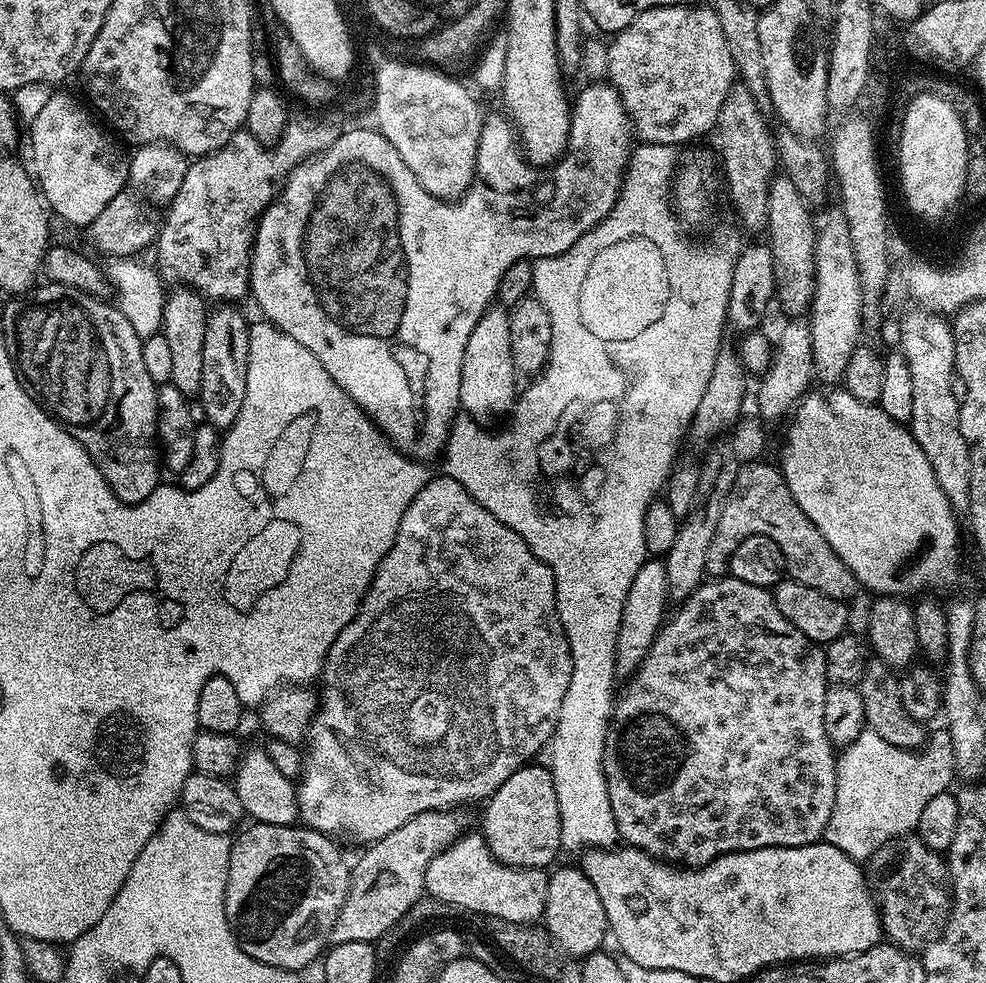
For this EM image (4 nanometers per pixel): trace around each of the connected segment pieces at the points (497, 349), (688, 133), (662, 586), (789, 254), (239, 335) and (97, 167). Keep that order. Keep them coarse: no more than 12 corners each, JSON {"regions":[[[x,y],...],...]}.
{"regions":[[[503,307],[478,318],[460,406],[476,422],[511,413],[518,373]],[[646,10],[607,83],[646,144],[715,129],[738,80],[718,14]],[[663,559],[630,582],[616,639],[616,674],[631,677],[666,623]],[[785,174],[772,178],[767,239],[775,299],[809,311],[817,225]],[[208,313],[203,419],[227,430],[246,398],[249,321]],[[70,93],[30,123],[45,205],[87,226],[129,183],[128,160]]]}

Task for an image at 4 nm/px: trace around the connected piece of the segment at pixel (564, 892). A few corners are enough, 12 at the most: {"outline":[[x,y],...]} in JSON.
{"outline":[[583,867],[549,875],[542,924],[583,958],[605,947],[606,909]]}

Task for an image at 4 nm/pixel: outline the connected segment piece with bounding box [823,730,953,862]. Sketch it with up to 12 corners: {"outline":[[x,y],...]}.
{"outline":[[865,731],[836,757],[823,839],[866,862],[953,786]]}

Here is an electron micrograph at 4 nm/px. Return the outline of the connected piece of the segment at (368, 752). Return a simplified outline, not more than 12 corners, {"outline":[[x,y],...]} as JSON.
{"outline":[[457,480],[330,646],[296,797],[367,846],[552,739],[554,574]]}

